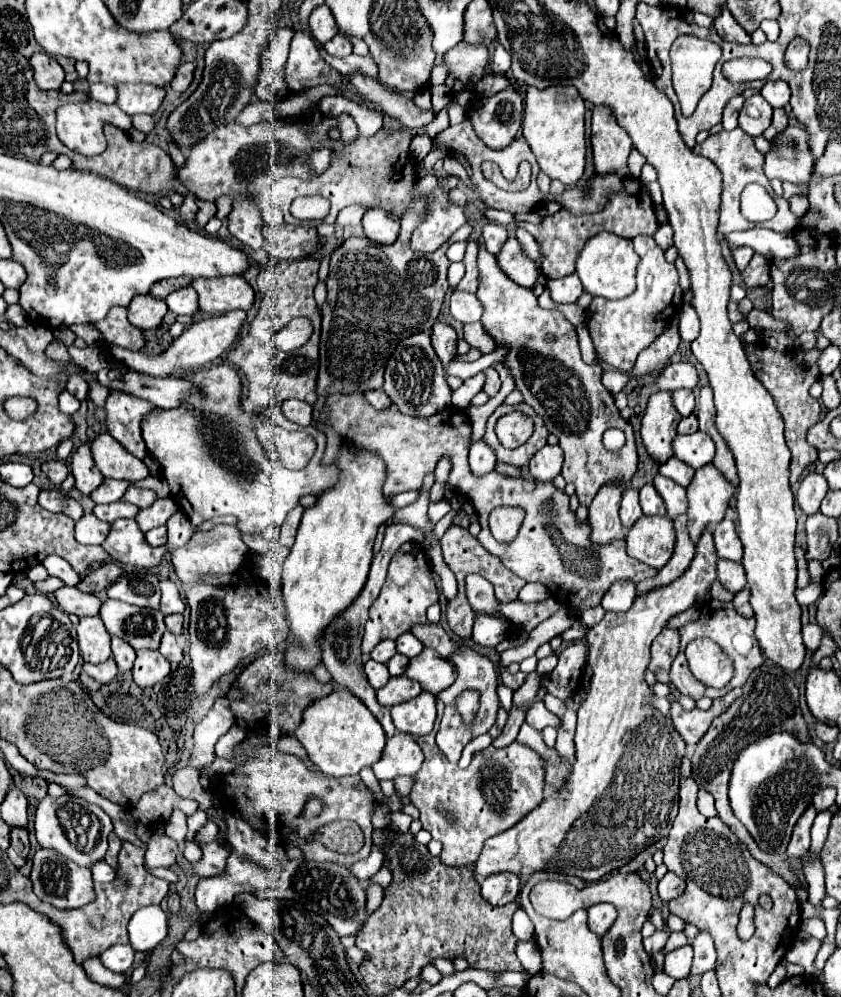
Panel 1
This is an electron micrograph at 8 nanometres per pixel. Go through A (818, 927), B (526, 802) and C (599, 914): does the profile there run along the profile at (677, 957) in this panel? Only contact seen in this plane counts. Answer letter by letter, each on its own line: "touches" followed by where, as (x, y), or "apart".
A: apart
B: apart
C: apart

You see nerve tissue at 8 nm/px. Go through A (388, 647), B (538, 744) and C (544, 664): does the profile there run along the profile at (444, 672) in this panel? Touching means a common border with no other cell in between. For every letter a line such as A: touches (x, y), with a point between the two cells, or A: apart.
A: apart
B: apart
C: apart

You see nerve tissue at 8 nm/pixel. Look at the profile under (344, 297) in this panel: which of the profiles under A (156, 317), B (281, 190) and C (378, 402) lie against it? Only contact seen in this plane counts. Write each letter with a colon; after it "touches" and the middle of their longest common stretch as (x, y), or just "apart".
A: apart
B: touches (409, 207)
C: touches (372, 390)

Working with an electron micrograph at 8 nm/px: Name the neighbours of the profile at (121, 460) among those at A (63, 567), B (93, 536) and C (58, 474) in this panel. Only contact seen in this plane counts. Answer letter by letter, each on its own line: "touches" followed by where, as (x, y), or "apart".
A: apart
B: apart
C: apart

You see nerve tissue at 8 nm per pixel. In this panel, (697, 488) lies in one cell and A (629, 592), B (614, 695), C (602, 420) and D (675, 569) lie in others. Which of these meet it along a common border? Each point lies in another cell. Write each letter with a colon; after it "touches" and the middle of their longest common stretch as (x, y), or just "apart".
A: apart
B: touches (702, 532)
C: apart
D: touches (687, 530)

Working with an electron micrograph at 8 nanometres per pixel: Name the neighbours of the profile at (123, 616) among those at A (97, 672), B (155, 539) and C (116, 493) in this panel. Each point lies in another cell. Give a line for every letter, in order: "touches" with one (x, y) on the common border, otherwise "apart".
A: apart
B: apart
C: apart

